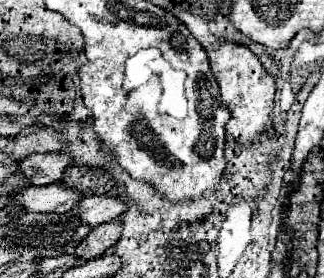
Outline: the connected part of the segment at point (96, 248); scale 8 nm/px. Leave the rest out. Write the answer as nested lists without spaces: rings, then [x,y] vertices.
[[[119,220],[105,222],[91,230],[91,234],[77,246],[75,254],[83,260],[97,258],[97,256],[105,254],[111,246],[115,246],[117,240],[121,238],[121,234],[123,234],[123,224]]]

